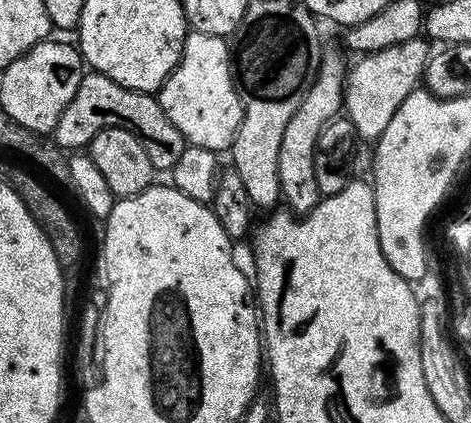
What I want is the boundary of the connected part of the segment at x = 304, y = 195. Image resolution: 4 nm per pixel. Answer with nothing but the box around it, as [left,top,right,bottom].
[278,61,346,216]

